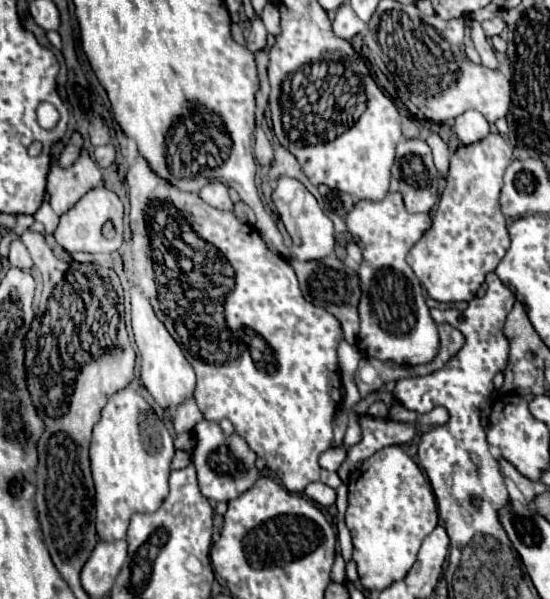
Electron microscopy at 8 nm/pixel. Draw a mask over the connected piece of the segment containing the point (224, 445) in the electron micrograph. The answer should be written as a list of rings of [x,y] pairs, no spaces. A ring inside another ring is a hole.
[[[200,421],[194,427],[194,437],[198,439],[198,445],[192,451],[192,461],[198,471],[198,485],[204,497],[214,499],[214,501],[232,501],[244,491],[248,491],[260,477],[254,461],[256,453],[250,451],[246,441],[238,437],[236,433],[226,437],[220,429],[218,423],[212,421]]]

